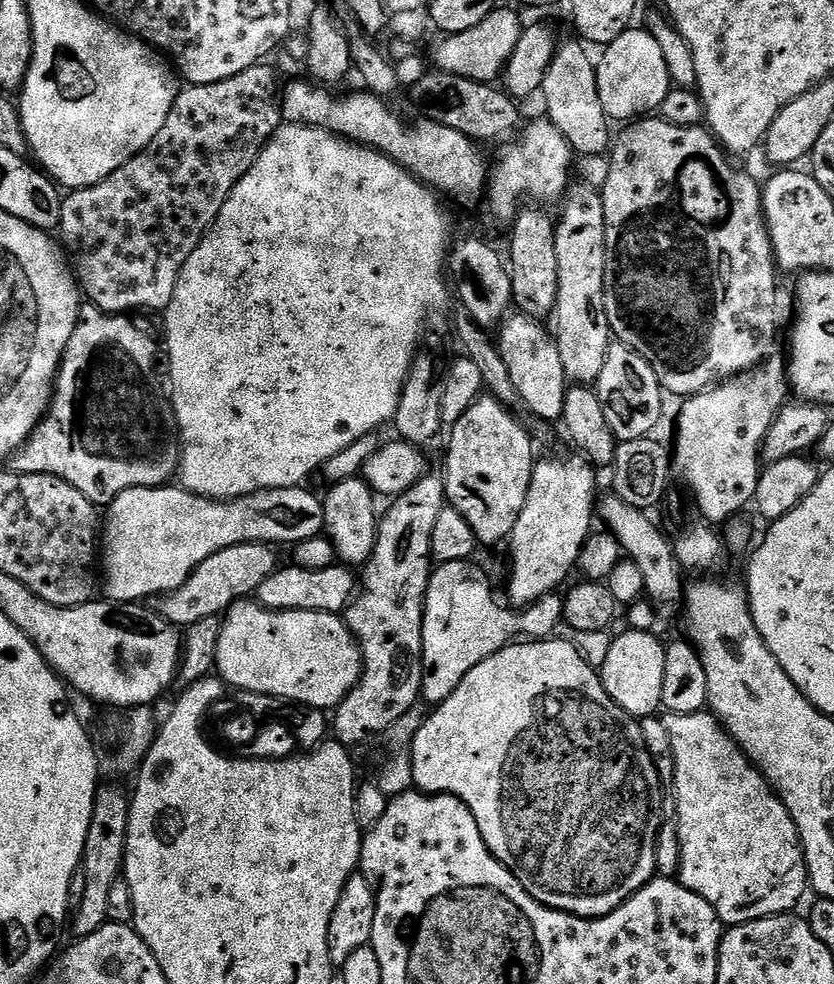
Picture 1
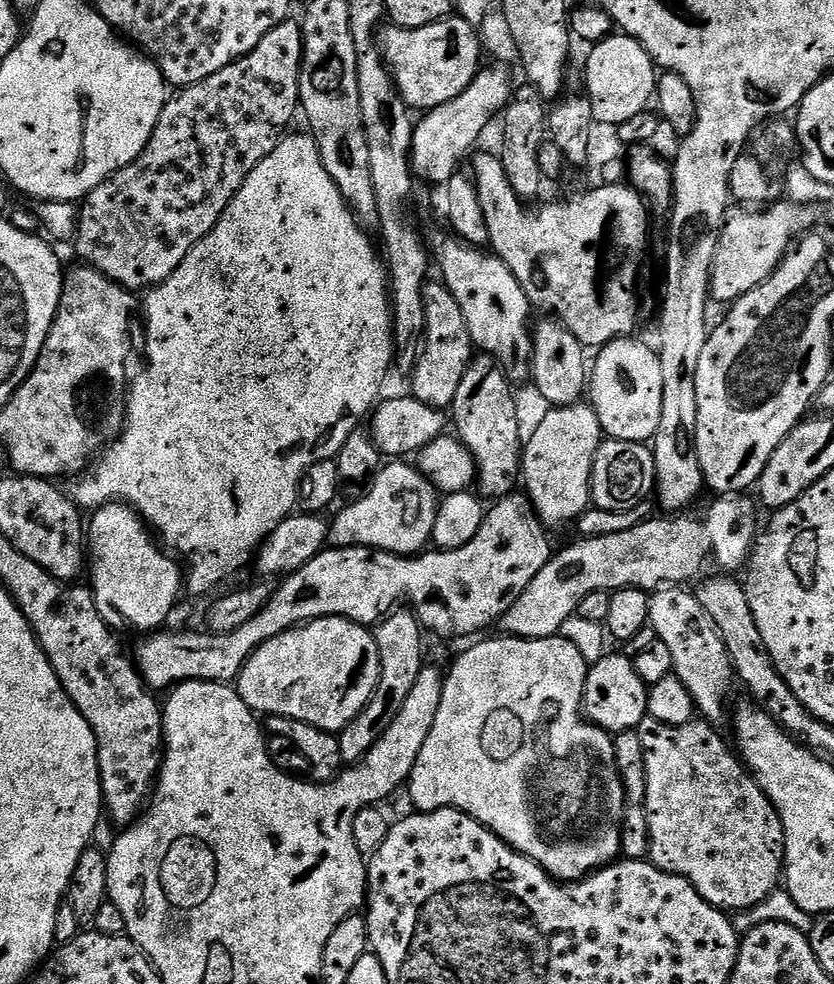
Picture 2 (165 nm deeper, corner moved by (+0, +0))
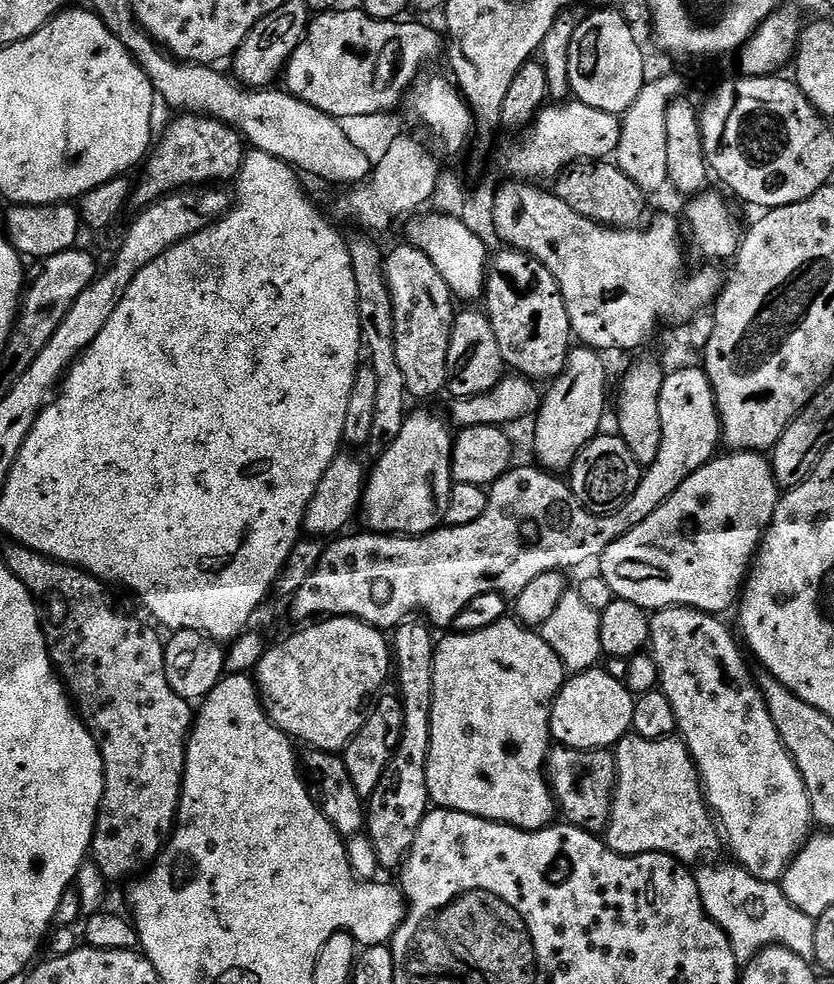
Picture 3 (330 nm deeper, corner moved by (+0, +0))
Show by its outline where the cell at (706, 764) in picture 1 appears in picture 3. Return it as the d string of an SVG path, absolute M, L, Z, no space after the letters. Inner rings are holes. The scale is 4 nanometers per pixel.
M635 734L624 736L614 746L614 755L616 758L616 793L612 799L612 813L608 819L606 829L606 843L610 850L614 850L623 856L641 856L651 852L661 852L667 856L673 856L689 866L699 865L701 862L712 862L717 859L720 848L722 852L722 836L718 831L717 821L708 807L707 800L704 799L704 790L700 782L700 772L696 769L696 763L692 760L690 750L684 745L684 741L679 738L669 738L666 740L651 740L642 738Z

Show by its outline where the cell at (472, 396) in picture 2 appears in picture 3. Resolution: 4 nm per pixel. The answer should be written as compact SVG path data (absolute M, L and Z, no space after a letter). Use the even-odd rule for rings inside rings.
M476 306L461 307L456 313L450 334L447 395L455 398L486 394L494 390L505 372L502 350L498 346L498 337L494 334L494 326L487 311L480 309L479 312Z

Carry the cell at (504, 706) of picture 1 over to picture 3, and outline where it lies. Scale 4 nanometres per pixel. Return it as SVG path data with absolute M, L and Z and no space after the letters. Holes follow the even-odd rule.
M515 619L512 620L500 620L497 624L490 625L489 628L480 628L477 632L464 632L461 636L448 636L444 641L441 639L439 643L437 643L436 657L434 658L434 706L432 707L432 725L430 726L430 750L428 751L428 761L426 762L426 786L428 787L428 799L437 808L449 808L455 812L465 812L466 814L480 816L483 820L497 820L500 824L513 824L514 827L521 828L527 832L537 832L540 828L549 827L558 816L556 800L552 796L551 786L548 785L546 765L548 763L548 753L554 744L552 738L552 704L556 700L556 696L560 693L560 688L565 682L566 673L562 662L558 658L558 654L554 654L554 650L550 650L550 646L544 641L543 635L541 635L539 631L529 628L517 622Z

